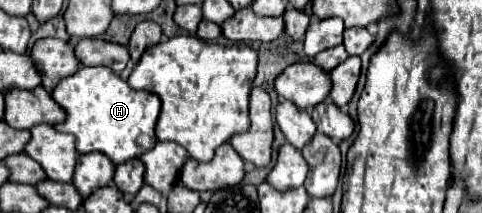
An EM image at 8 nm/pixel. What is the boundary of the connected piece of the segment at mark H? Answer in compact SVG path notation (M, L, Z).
M81 67L77 73L59 81L51 95L67 113L67 119L53 127L61 133L75 135L79 153L101 151L119 165L127 159L139 158L156 143L153 129L161 107L159 97L149 91L131 89L109 67Z

